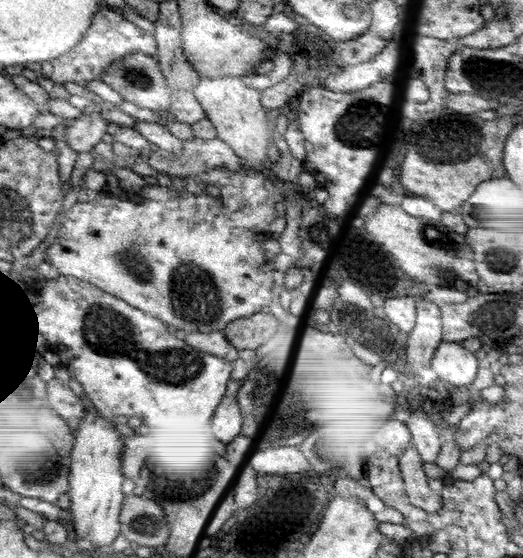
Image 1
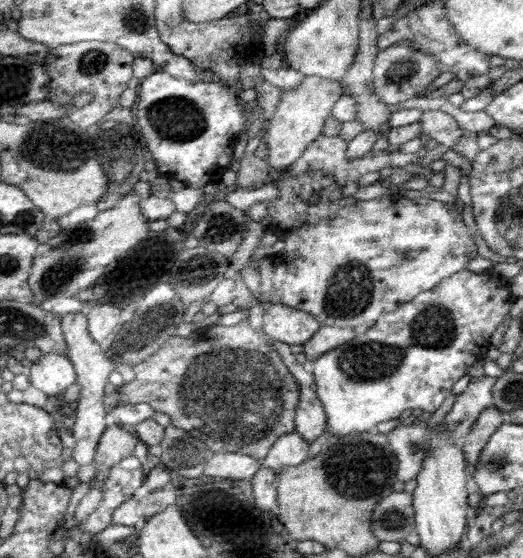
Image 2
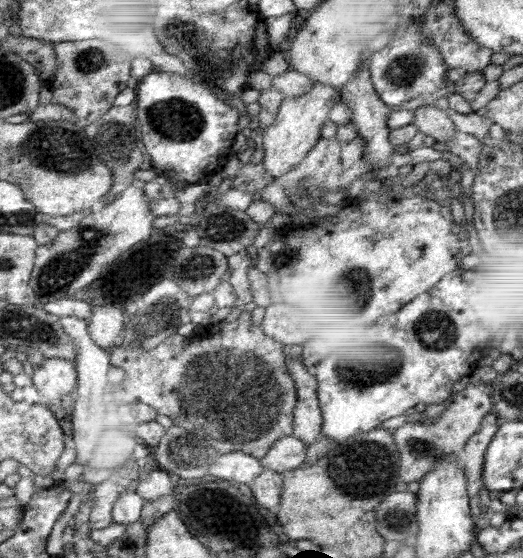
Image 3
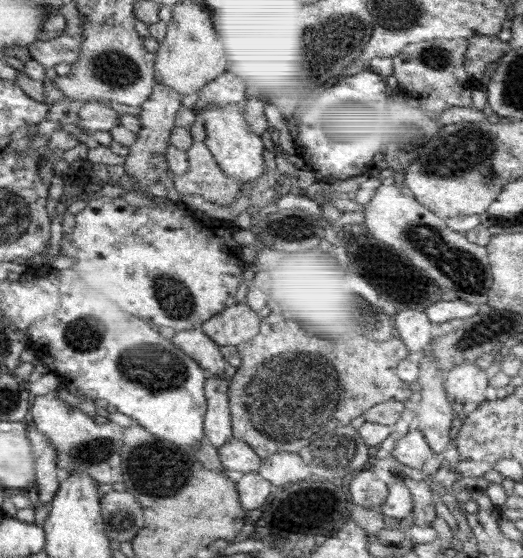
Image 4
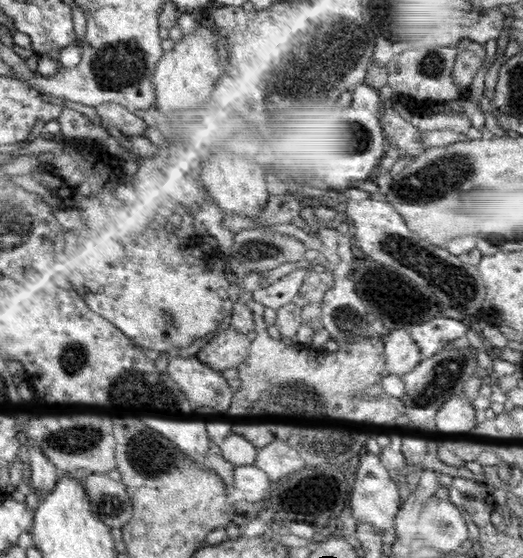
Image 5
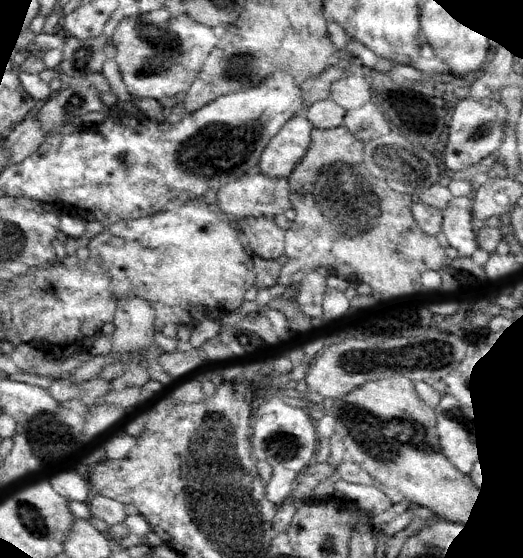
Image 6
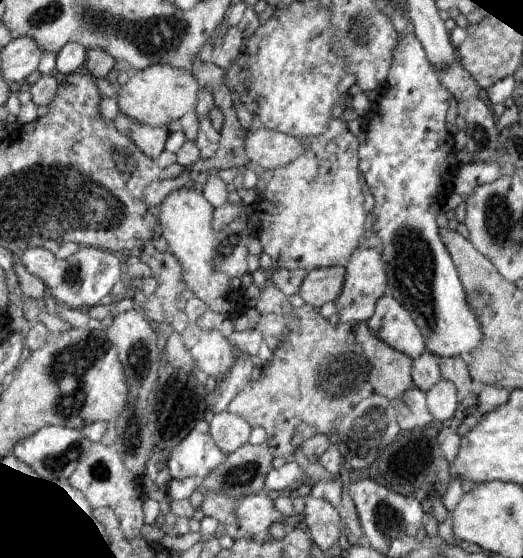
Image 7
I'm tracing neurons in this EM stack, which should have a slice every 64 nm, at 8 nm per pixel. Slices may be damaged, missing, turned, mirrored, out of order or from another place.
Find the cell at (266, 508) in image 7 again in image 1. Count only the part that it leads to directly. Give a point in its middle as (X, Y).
(451, 363)

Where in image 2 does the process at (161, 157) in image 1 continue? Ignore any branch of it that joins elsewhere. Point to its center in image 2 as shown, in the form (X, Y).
(329, 153)

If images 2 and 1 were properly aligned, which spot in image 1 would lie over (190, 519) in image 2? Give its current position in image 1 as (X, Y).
(320, 515)

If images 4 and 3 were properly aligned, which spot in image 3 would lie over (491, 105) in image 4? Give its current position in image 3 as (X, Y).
(31, 105)

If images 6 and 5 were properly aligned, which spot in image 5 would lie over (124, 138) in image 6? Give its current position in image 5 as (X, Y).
(63, 384)

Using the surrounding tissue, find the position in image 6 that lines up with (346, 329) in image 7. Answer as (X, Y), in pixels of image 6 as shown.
(302, 201)

